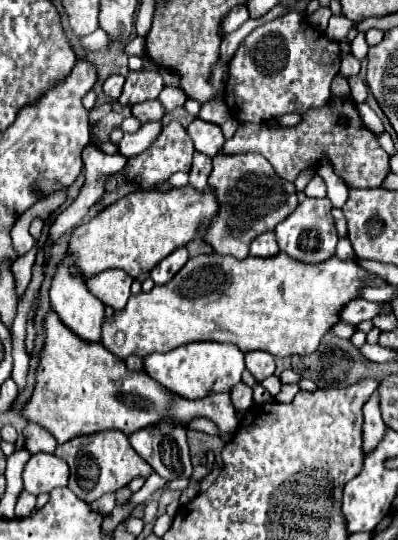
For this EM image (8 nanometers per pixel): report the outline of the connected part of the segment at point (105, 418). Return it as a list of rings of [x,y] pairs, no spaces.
[[[54,310],[44,318],[44,346],[38,358],[34,392],[20,414],[28,422],[36,422],[46,428],[58,444],[102,430],[132,434],[134,430],[154,426],[166,416],[174,416],[184,424],[196,416],[204,416],[218,426],[220,436],[232,434],[240,424],[228,392],[210,394],[200,400],[174,398],[148,374],[128,370],[126,364],[110,354],[100,342],[84,342],[82,338],[76,338],[76,334],[60,322]]]

